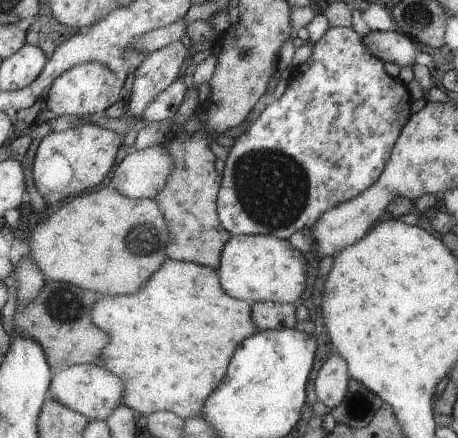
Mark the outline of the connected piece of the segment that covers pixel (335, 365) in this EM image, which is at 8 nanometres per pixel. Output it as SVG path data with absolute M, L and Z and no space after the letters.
M338 353L330 356L320 366L314 381L318 401L328 408L340 404L349 379L348 363Z

